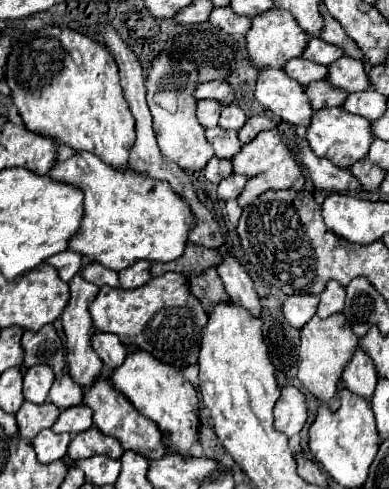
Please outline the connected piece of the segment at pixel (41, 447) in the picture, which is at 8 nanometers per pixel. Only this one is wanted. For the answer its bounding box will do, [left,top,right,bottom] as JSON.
[32,428,70,464]

